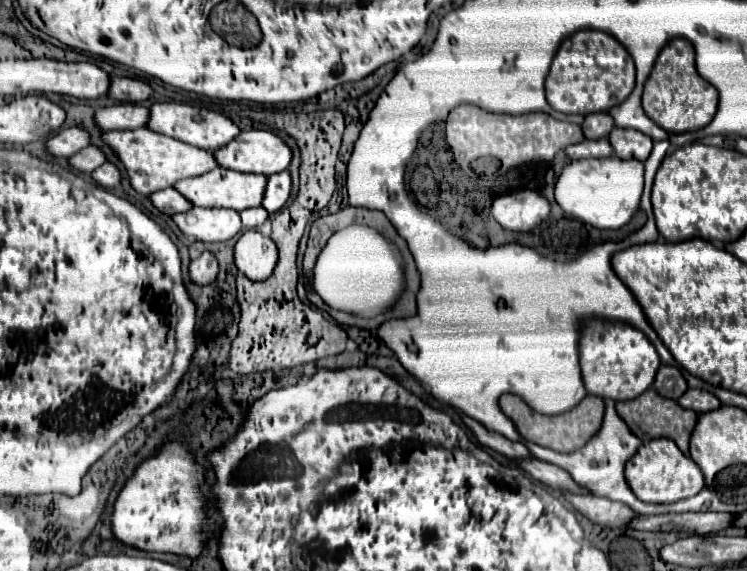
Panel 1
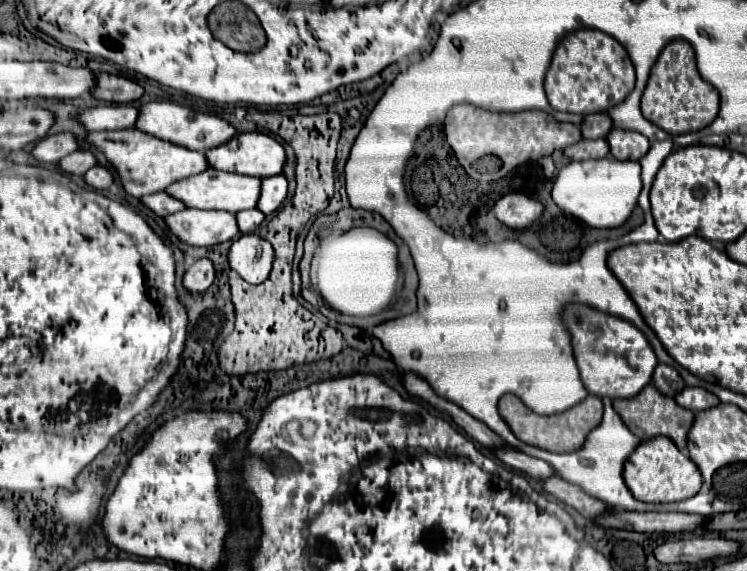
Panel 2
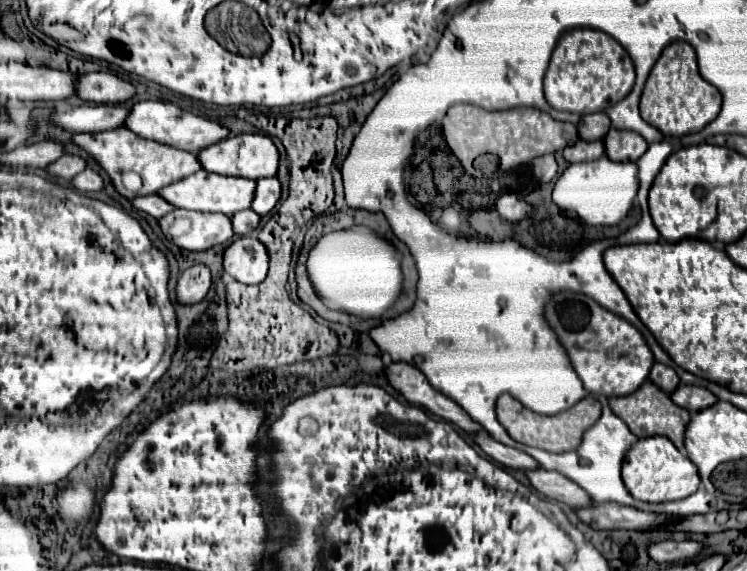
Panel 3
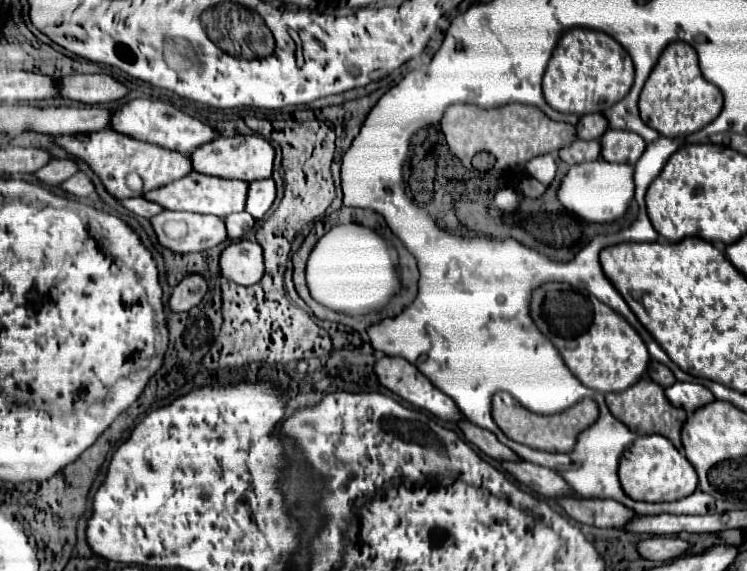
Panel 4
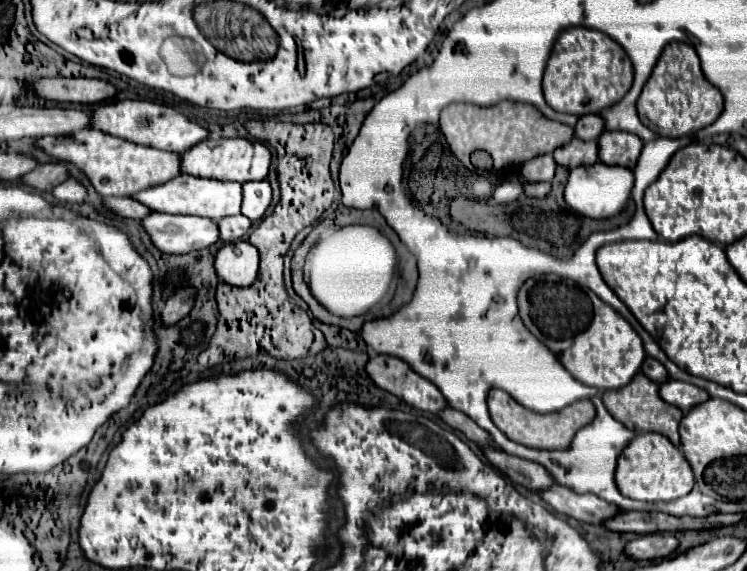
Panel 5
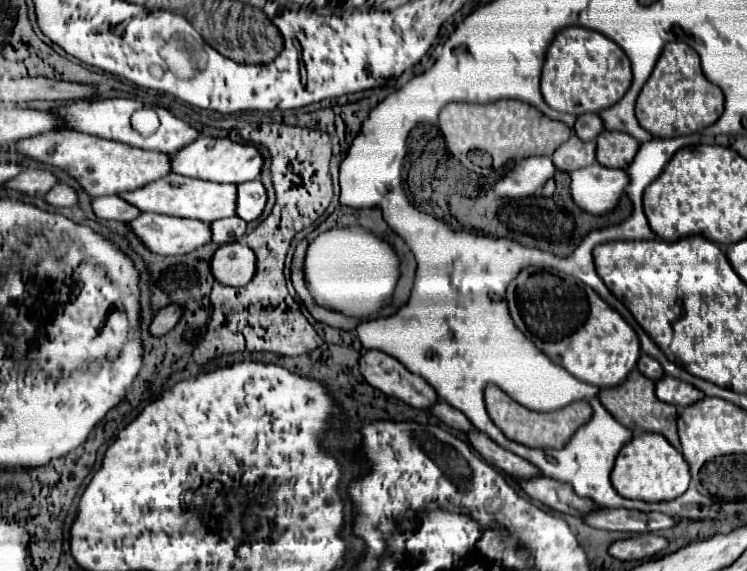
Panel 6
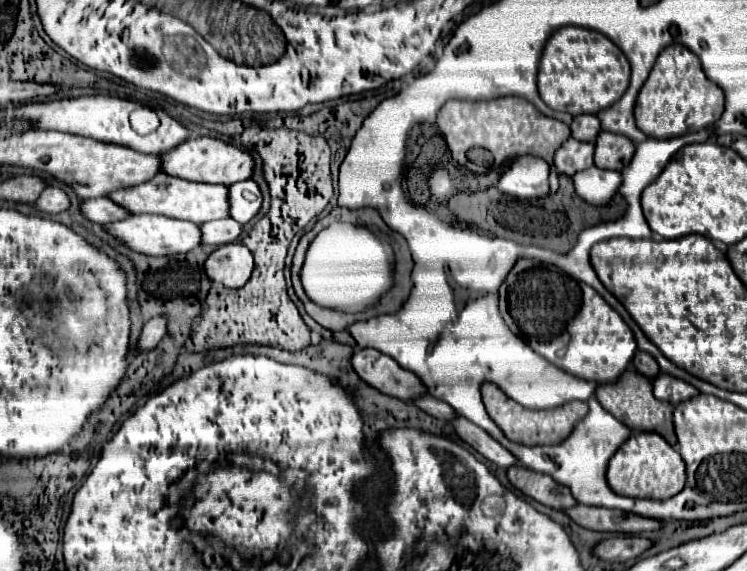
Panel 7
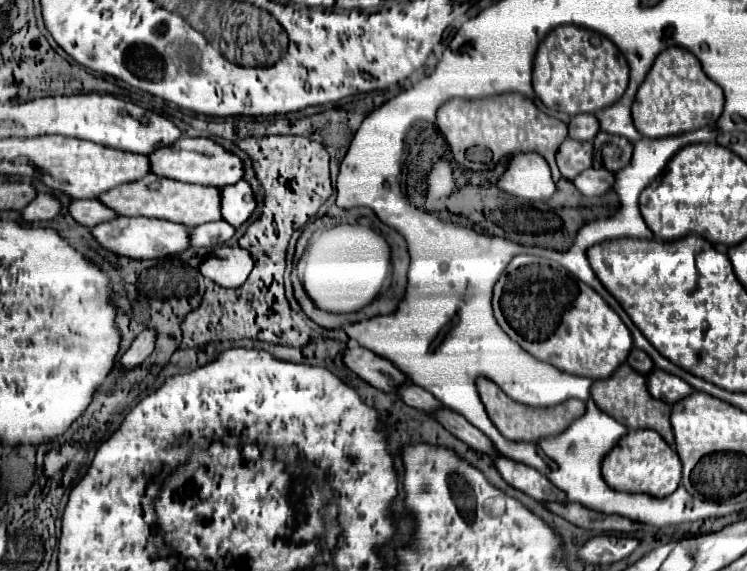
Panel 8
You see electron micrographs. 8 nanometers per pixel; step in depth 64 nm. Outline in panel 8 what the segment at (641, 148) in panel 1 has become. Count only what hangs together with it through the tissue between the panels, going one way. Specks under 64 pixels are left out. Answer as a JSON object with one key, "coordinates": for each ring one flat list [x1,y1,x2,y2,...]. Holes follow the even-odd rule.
{"coordinates":[[600,132,594,138,594,168,610,172,622,170,632,158,632,144,622,136,610,136]]}

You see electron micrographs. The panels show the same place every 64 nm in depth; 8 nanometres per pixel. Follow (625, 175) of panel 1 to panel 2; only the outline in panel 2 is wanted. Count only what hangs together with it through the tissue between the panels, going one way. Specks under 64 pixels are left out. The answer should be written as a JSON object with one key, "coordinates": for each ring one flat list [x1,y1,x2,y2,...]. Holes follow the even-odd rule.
{"coordinates":[[600,158,600,160,582,160,570,162,558,172,558,178,552,188,552,200,566,212,572,214,594,228,616,228,624,224,638,202,638,194,642,190,640,164,638,162,622,162,616,158]]}

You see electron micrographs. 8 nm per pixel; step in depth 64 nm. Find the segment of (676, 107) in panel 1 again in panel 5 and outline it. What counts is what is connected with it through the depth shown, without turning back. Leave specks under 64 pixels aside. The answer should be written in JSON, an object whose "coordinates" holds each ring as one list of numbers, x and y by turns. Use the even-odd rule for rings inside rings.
{"coordinates":[[670,42,664,48,660,62,654,66,652,76,644,84,644,90,638,98,636,108,638,108,640,122,644,126,648,126,650,130,654,130,656,136,680,138,680,136,686,136,690,132,696,132,696,130,712,124,718,118,720,108,716,108,712,112,712,108,708,108,708,106,724,106,722,92,704,78,704,74,700,70,698,54,692,44],[698,106,700,106,700,110,698,110],[704,106,706,106,706,110,704,110],[698,112,700,112,700,118,698,118]]}

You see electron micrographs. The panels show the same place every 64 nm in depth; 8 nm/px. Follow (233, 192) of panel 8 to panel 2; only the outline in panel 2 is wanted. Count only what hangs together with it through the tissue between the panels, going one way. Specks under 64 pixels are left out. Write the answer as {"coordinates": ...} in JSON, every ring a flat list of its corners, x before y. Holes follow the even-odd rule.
{"coordinates":[[282,174,274,178,264,178,260,186,260,198,258,198,258,210,264,214,272,214,278,210,278,206,284,202,288,192,288,182]]}

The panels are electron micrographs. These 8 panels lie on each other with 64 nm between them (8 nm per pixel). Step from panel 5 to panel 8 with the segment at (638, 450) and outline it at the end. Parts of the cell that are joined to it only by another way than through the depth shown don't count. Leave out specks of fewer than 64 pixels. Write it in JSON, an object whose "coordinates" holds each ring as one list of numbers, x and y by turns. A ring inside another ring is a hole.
{"coordinates":[[628,430,628,434,618,440,618,446,614,446,614,450,610,450,602,460,602,478,618,492,636,492,664,498,678,488,680,476,682,464,678,454,662,440,660,434,654,434,654,430]]}

